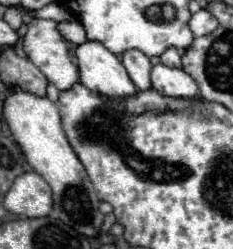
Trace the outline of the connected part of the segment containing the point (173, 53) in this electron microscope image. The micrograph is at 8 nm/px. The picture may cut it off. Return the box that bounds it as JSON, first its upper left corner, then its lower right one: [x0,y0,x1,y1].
[160,48,180,68]

